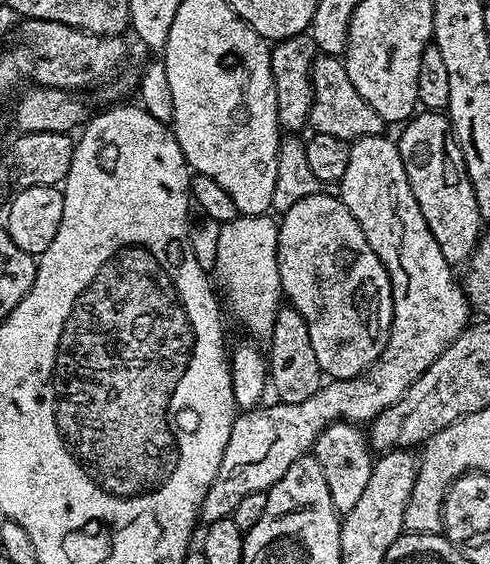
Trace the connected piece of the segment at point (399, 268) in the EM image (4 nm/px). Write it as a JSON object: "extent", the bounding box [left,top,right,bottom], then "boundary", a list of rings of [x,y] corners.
{"extent":[200,135,472,523],"boundary":[[[386,135],[359,137],[351,144],[348,168],[344,170],[340,188],[342,202],[348,211],[352,211],[372,251],[376,251],[380,263],[388,271],[394,318],[386,350],[380,354],[376,363],[372,363],[360,375],[347,381],[327,380],[316,391],[316,395],[312,395],[312,399],[304,399],[304,403],[273,403],[267,409],[255,407],[239,412],[232,423],[232,435],[228,435],[228,447],[224,447],[216,479],[212,487],[208,487],[208,495],[204,495],[200,514],[203,522],[209,523],[231,516],[236,503],[240,503],[244,495],[266,493],[282,478],[284,471],[292,467],[296,459],[307,456],[313,450],[318,436],[333,421],[369,423],[376,415],[380,415],[380,411],[392,407],[392,403],[402,398],[404,391],[408,391],[408,387],[416,383],[416,379],[420,379],[420,375],[424,375],[424,371],[432,367],[435,359],[465,331],[467,322],[471,320],[472,310],[463,286],[454,282],[454,277],[450,274],[453,273],[452,266],[444,259],[444,255],[440,255],[440,243],[436,243],[424,215],[420,215],[420,203],[416,203],[416,195],[412,195],[412,187],[408,183],[397,144],[391,138],[389,141]]]}

